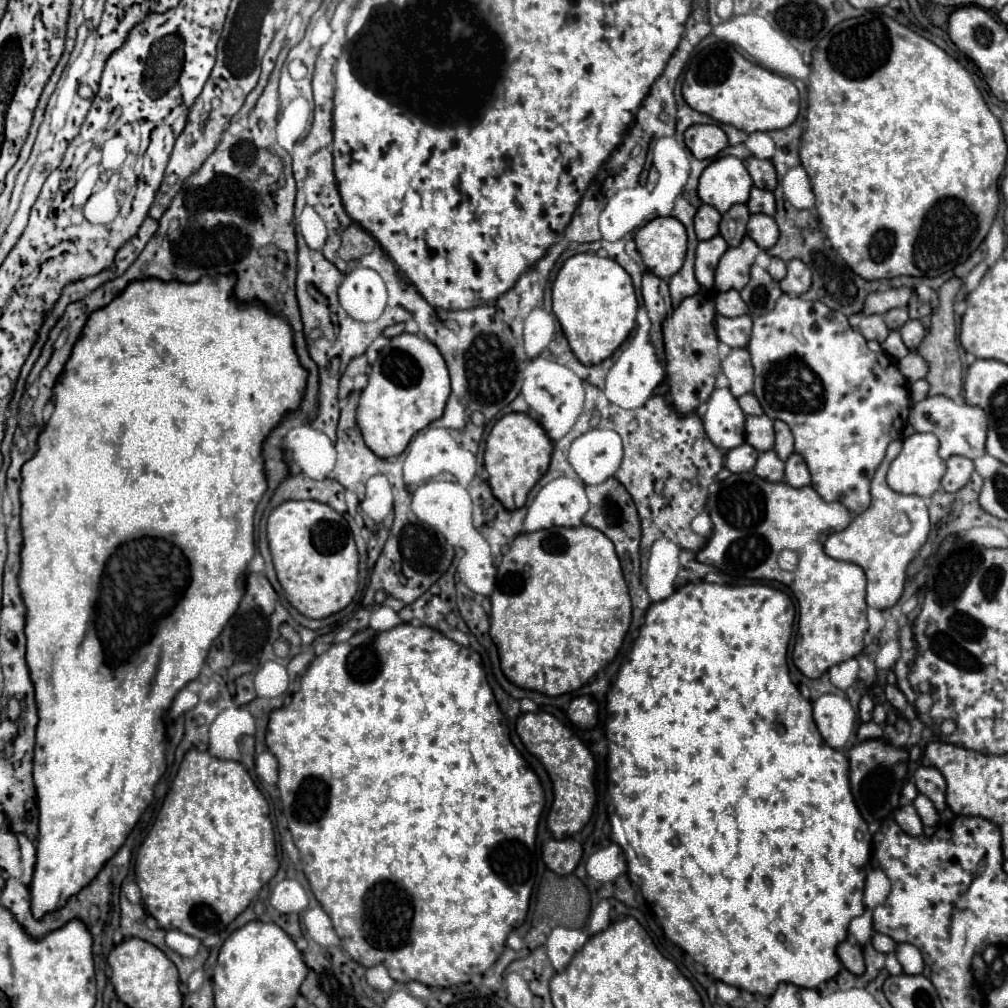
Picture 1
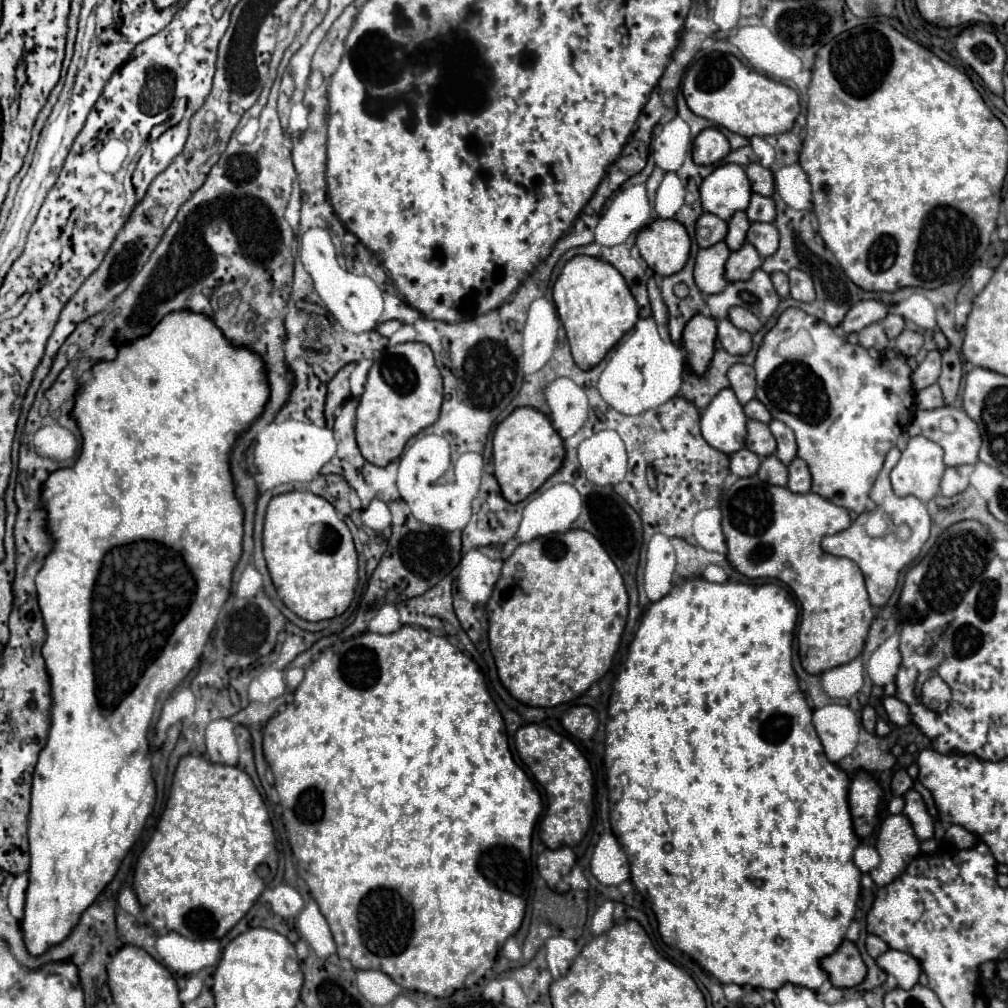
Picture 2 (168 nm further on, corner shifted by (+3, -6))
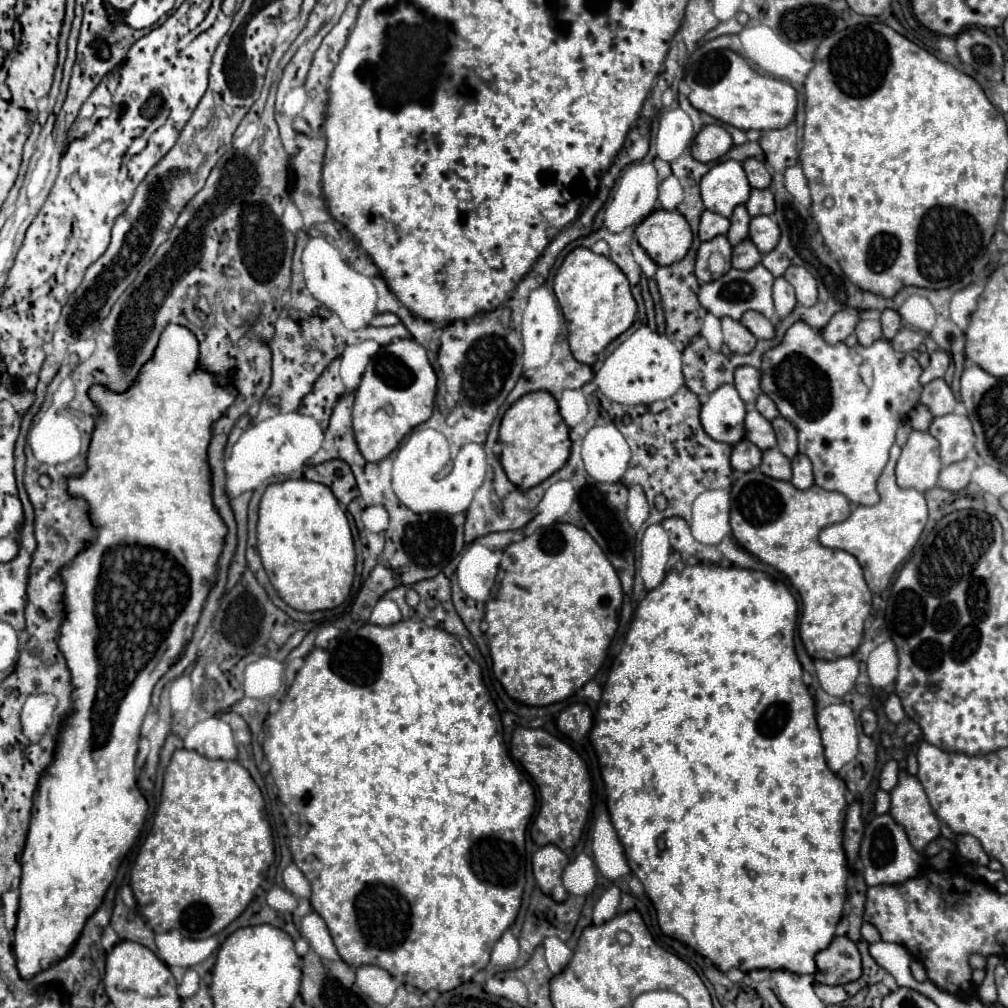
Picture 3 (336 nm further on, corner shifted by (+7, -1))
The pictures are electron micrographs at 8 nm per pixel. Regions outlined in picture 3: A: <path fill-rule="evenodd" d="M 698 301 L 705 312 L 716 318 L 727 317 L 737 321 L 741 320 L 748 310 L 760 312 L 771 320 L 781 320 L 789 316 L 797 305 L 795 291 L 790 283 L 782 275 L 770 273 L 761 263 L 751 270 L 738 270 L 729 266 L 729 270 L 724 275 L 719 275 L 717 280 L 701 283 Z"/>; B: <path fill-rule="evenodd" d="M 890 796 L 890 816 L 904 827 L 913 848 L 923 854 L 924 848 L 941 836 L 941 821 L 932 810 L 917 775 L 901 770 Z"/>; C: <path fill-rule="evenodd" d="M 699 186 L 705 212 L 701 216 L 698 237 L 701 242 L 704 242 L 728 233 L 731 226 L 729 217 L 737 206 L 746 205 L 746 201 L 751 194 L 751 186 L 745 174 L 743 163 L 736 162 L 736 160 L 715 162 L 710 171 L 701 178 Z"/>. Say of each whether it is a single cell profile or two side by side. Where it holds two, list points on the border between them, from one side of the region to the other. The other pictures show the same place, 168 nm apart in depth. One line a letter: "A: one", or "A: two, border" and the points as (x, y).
A: two, border (776, 275), (772, 284), (772, 301), (777, 317)
B: one
C: two, border (705, 209), (710, 209), (728, 218)

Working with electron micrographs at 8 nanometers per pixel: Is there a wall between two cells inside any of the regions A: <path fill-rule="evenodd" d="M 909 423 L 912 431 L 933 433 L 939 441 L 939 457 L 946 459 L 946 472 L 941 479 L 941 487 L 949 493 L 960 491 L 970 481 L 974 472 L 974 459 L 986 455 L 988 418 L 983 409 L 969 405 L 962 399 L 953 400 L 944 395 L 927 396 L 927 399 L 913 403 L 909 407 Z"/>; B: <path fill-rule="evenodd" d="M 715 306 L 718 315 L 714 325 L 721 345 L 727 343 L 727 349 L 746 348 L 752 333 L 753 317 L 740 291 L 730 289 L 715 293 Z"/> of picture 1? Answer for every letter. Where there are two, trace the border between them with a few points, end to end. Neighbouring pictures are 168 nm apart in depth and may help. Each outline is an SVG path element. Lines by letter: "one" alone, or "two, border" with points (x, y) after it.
A: two, border (946, 459), (950, 456), (959, 455), (973, 460)
B: two, border (748, 314), (732, 317), (723, 314), (718, 315)

